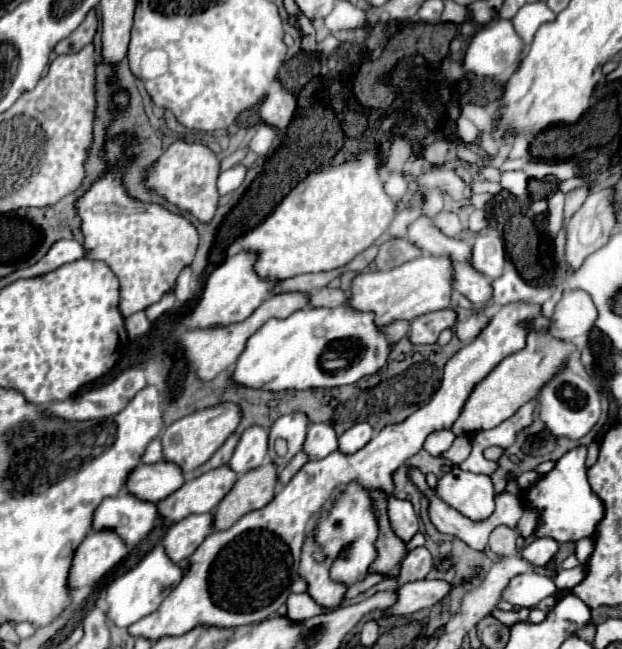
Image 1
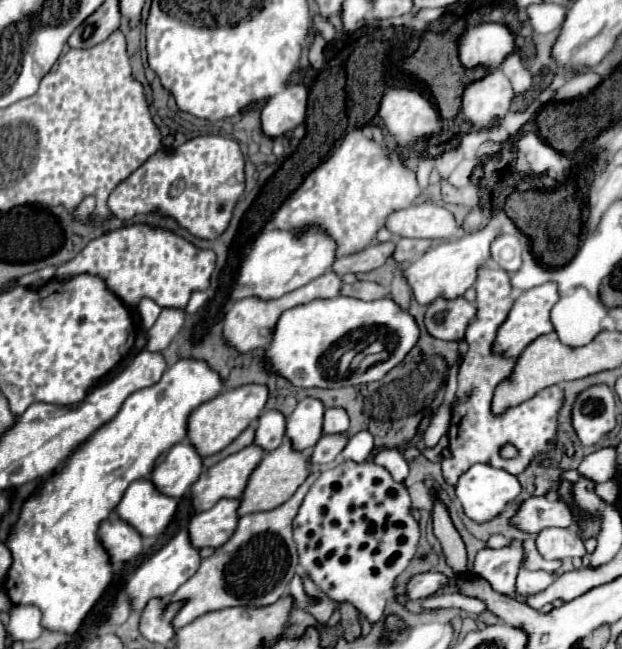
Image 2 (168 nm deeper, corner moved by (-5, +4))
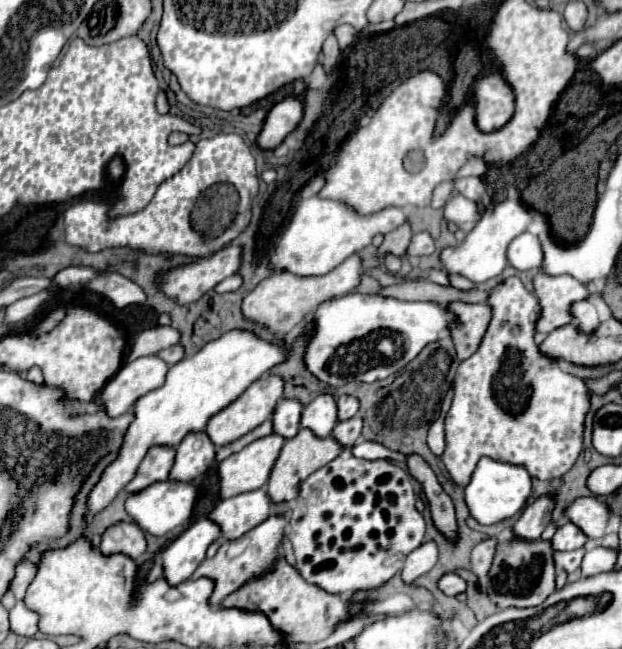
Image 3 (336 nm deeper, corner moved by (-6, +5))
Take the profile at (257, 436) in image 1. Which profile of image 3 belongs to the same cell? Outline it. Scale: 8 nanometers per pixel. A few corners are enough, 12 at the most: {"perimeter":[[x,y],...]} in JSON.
{"perimeter":[[282,398],[274,432],[292,438],[300,430],[302,402]]}

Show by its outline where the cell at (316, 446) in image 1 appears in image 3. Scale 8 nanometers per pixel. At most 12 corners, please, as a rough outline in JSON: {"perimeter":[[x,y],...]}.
{"perimeter":[[354,396],[338,398],[338,420],[348,420],[360,410]]}

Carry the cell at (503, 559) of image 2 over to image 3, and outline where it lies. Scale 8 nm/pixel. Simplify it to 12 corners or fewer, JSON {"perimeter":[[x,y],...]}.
{"perimeter":[[552,496],[530,502],[514,534],[536,540],[552,520]]}

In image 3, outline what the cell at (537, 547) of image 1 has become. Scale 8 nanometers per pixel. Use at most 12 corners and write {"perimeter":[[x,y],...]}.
{"perimeter":[[572,522],[558,528],[554,550],[578,550],[586,534]]}

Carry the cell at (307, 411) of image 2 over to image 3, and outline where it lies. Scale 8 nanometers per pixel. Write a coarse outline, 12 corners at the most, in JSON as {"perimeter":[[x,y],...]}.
{"perimeter":[[314,398],[302,412],[302,428],[326,438],[338,422],[336,398]]}

